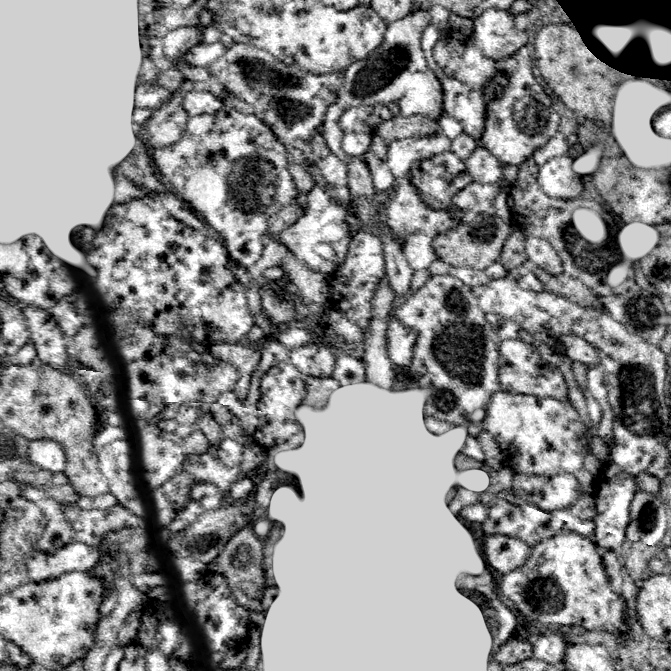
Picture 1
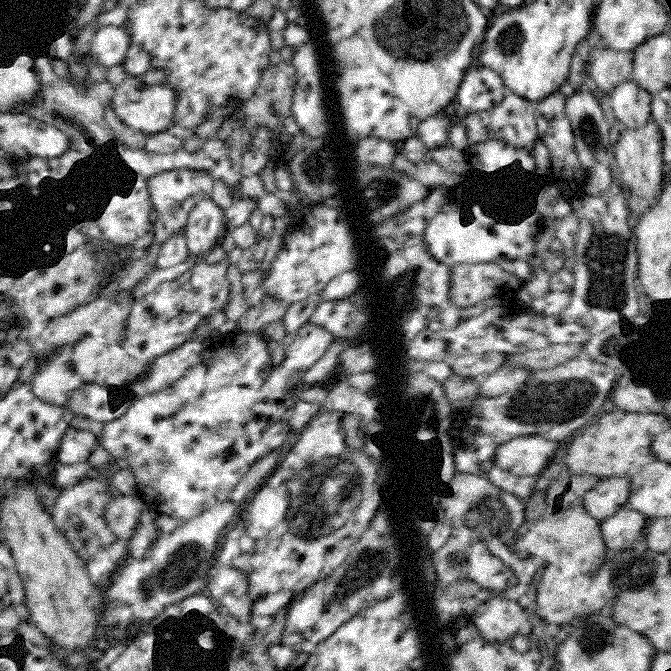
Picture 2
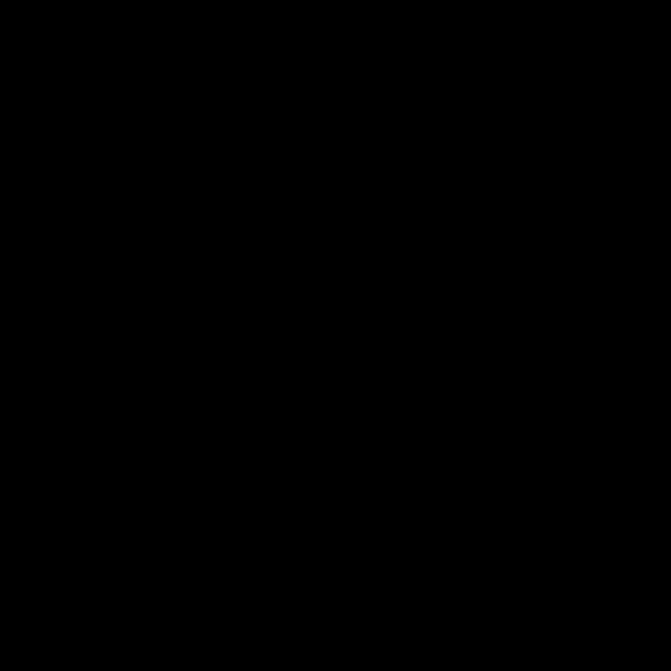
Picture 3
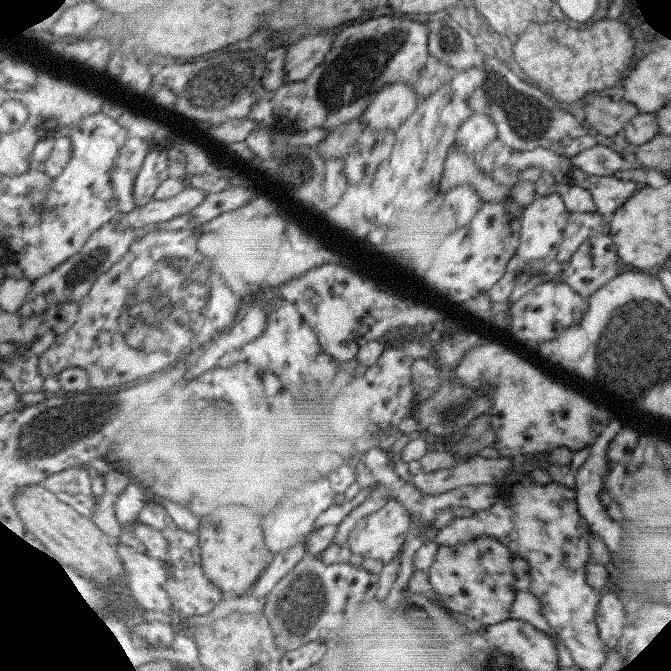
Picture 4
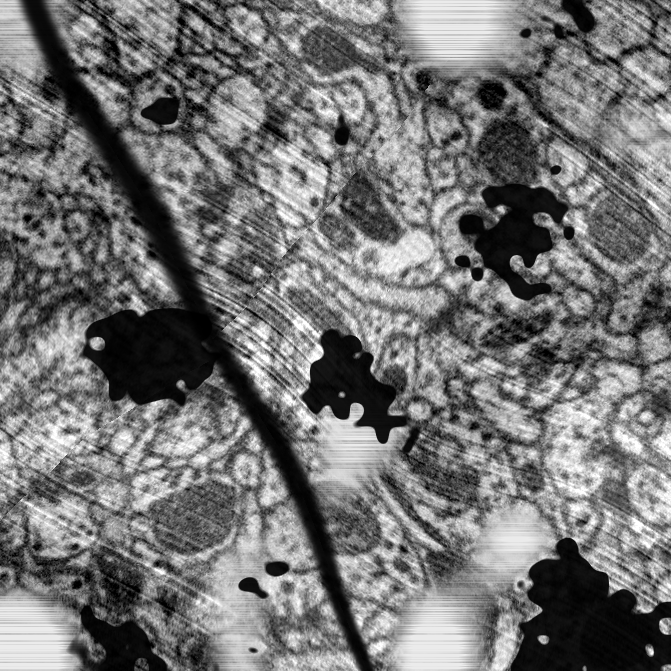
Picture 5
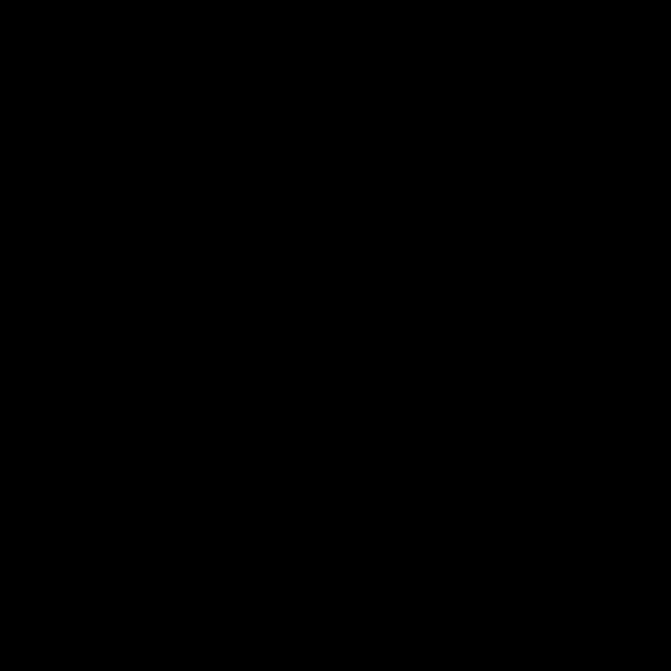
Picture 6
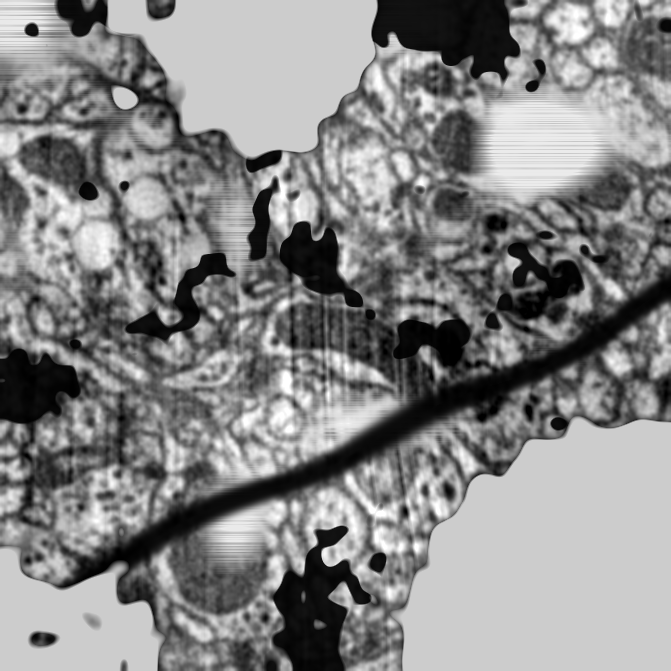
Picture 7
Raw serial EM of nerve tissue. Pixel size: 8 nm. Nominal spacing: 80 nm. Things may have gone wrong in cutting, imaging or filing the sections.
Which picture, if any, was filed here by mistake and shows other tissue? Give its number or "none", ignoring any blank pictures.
none

